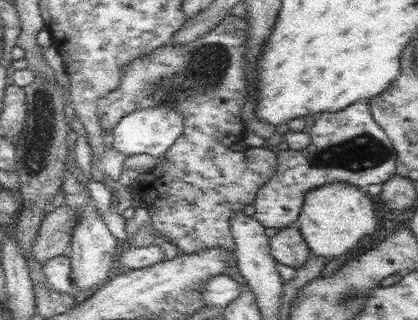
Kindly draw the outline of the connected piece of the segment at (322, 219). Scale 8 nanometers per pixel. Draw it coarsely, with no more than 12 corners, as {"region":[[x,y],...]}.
{"region":[[366,190],[306,191],[296,223],[312,255],[356,251],[378,220]]}

